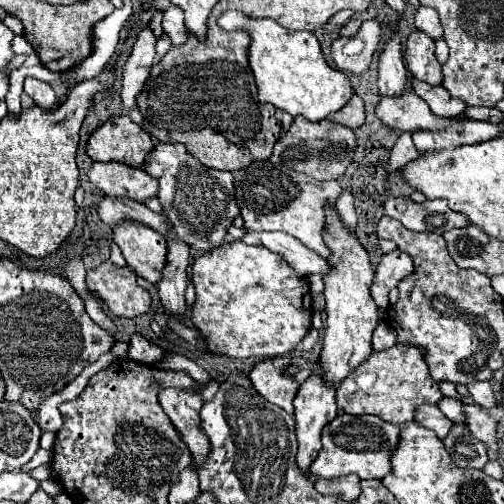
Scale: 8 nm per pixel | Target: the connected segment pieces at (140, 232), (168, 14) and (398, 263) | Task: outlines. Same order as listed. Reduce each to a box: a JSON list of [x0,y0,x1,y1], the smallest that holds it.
[[113,221,167,283],[163,7,187,45],[371,249,413,309]]

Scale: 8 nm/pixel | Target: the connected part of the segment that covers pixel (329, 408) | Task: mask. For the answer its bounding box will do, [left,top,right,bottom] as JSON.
[293,369,337,475]

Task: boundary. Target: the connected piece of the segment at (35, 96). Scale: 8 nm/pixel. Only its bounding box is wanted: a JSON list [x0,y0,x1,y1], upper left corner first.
[25,77,57,111]

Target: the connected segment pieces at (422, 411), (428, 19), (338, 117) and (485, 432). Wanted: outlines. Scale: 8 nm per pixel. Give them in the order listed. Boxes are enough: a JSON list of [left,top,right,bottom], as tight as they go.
[[415,405,453,439],[415,6,443,40],[329,95,365,129],[463,401,497,459]]

